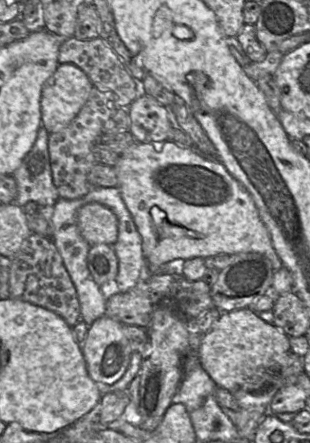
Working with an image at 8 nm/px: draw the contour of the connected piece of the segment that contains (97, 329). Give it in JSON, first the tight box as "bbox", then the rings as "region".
{"bbox":[83,314,132,384],"region":[[[106,314],[88,326],[87,337],[83,344],[83,355],[88,373],[97,384],[114,384],[122,378],[129,366],[132,348],[124,334],[124,326]]]}

